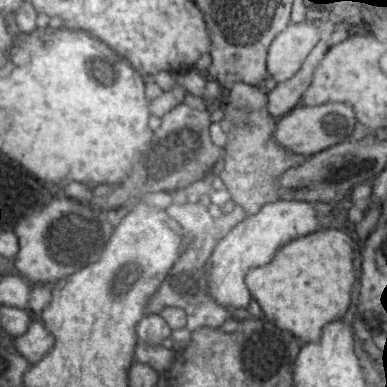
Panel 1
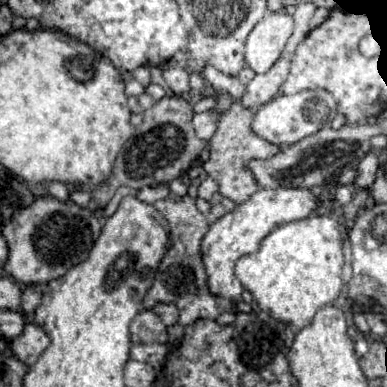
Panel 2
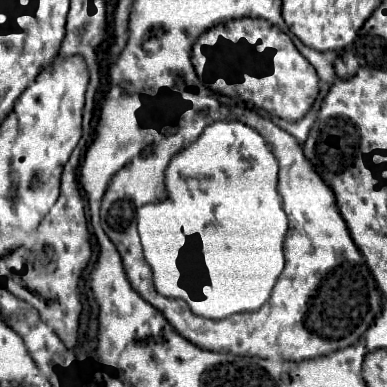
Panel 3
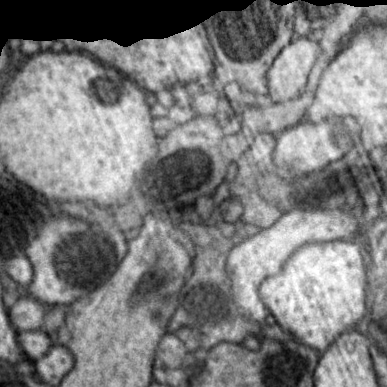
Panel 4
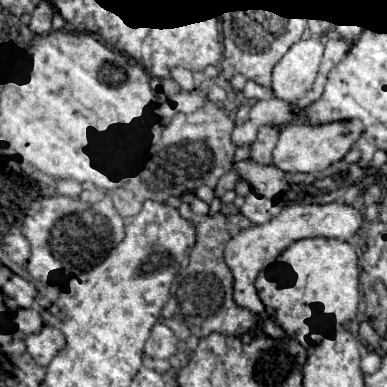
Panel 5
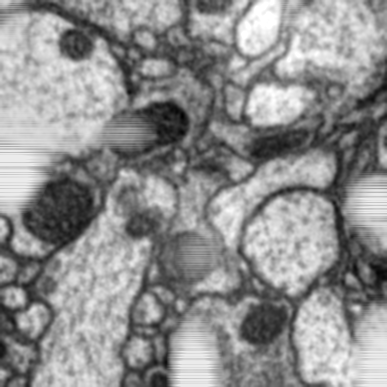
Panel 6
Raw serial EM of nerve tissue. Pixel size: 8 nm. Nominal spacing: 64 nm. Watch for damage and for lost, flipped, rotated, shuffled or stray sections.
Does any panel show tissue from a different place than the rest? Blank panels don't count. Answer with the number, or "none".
3

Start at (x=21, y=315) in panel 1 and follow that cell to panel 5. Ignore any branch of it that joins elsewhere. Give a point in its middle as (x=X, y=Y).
(x=28, y=321)

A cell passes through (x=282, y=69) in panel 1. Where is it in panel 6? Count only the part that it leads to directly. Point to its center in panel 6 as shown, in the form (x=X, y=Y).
(x=260, y=29)

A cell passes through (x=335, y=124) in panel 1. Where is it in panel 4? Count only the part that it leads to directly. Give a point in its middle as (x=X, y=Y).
(x=307, y=148)

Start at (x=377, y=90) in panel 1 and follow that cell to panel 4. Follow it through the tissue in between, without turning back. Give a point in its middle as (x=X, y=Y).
(x=369, y=81)

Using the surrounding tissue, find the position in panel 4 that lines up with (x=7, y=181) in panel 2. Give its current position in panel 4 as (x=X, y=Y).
(x=31, y=203)

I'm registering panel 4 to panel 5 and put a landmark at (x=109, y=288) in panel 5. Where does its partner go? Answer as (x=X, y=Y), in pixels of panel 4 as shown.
(x=115, y=304)

